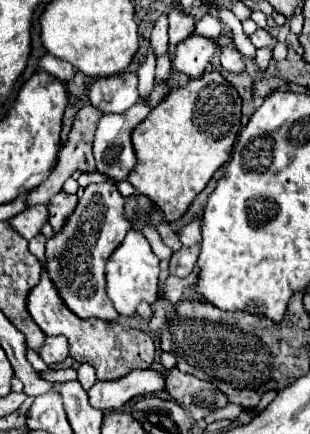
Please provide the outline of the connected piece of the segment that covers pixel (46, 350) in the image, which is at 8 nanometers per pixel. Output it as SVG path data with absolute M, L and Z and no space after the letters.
M46 337L42 347L38 349L38 355L44 359L44 363L58 363L66 359L66 341L62 337Z

